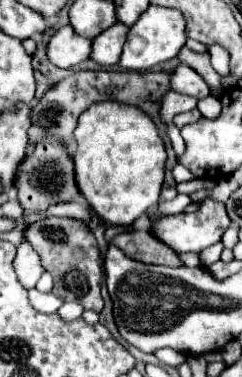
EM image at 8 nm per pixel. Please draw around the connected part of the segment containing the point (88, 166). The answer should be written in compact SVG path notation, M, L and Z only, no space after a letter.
M121 101L93 103L75 129L77 185L95 213L109 225L131 225L159 203L167 151L155 121L137 105Z

